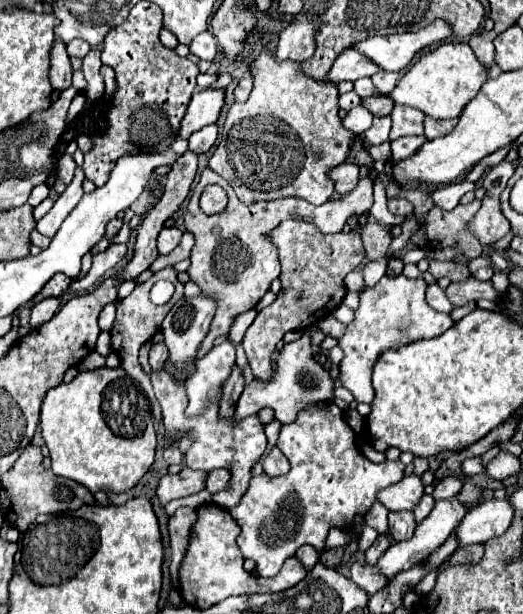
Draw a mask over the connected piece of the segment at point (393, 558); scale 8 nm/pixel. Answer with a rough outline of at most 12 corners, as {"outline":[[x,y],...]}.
{"outline":[[463,485],[459,497],[435,501],[407,541],[377,563],[393,579],[445,543],[483,489]]}

